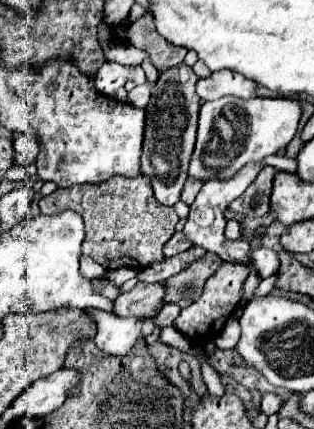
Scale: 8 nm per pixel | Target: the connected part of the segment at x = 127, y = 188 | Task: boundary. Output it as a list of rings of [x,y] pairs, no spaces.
[[[143,173],[133,179],[113,175],[113,179],[97,183],[97,187],[93,187],[93,183],[85,187],[59,187],[51,195],[43,197],[39,207],[43,215],[55,215],[65,209],[81,213],[85,221],[83,255],[95,259],[105,269],[143,269],[155,261],[163,261],[163,245],[175,233],[175,225],[179,221],[173,207],[157,203],[149,177]]]

